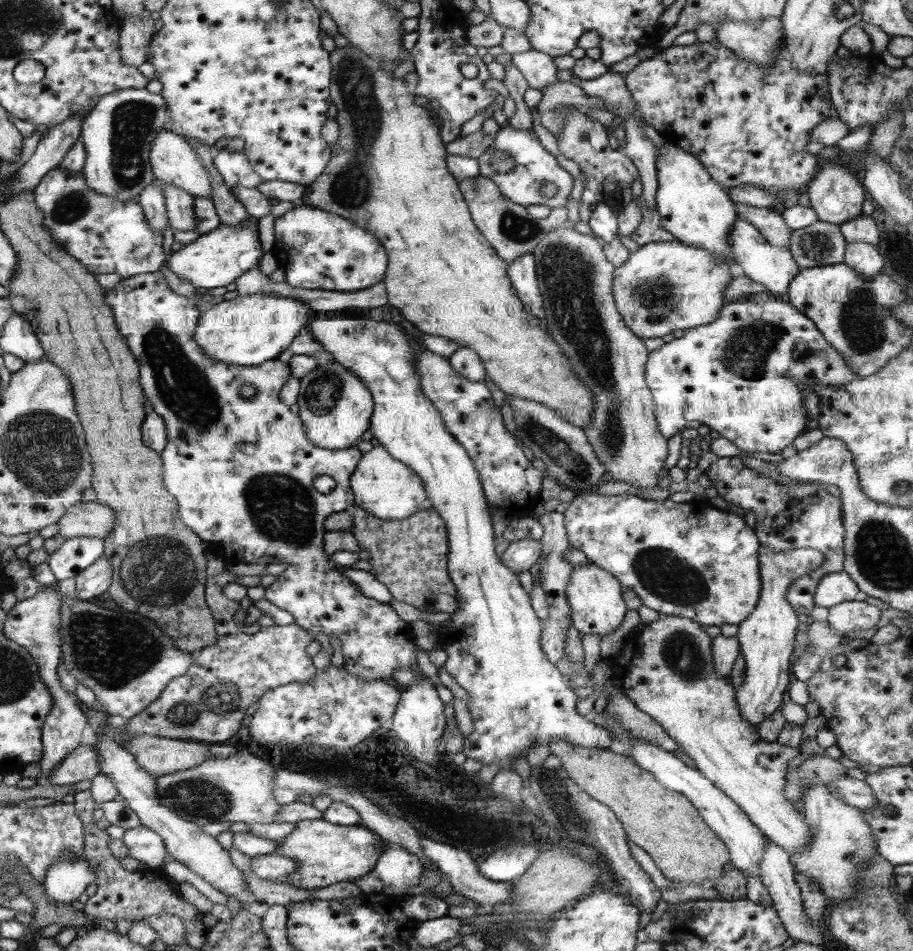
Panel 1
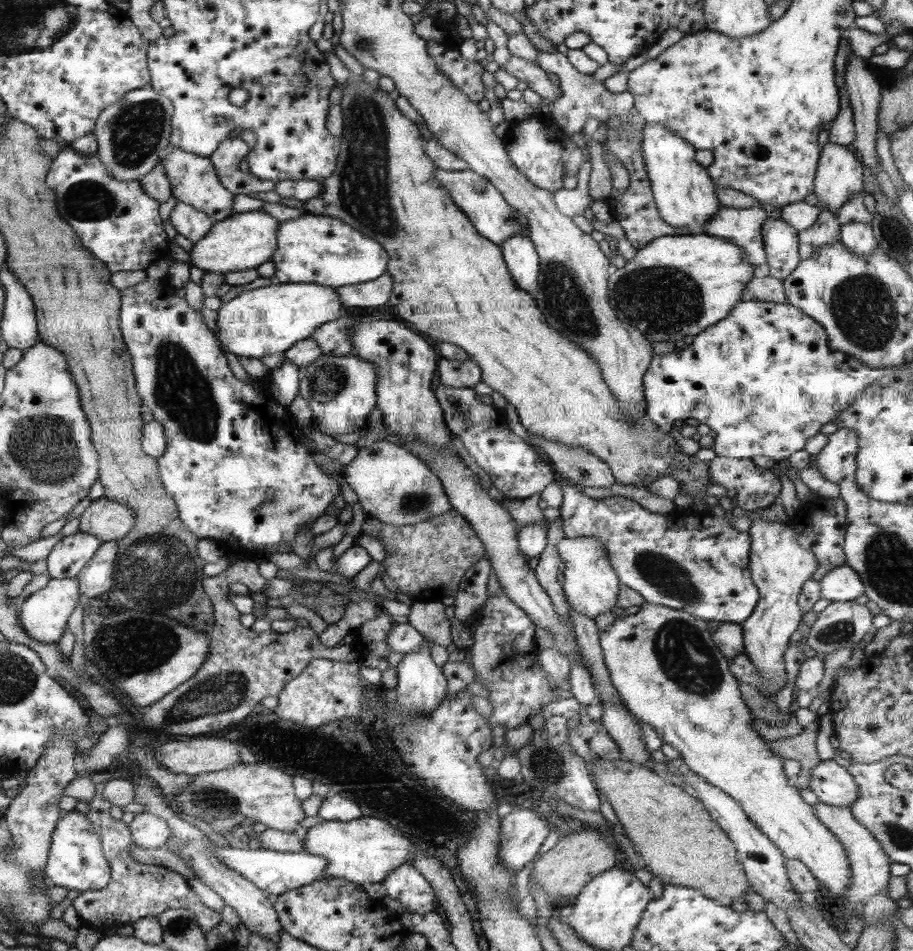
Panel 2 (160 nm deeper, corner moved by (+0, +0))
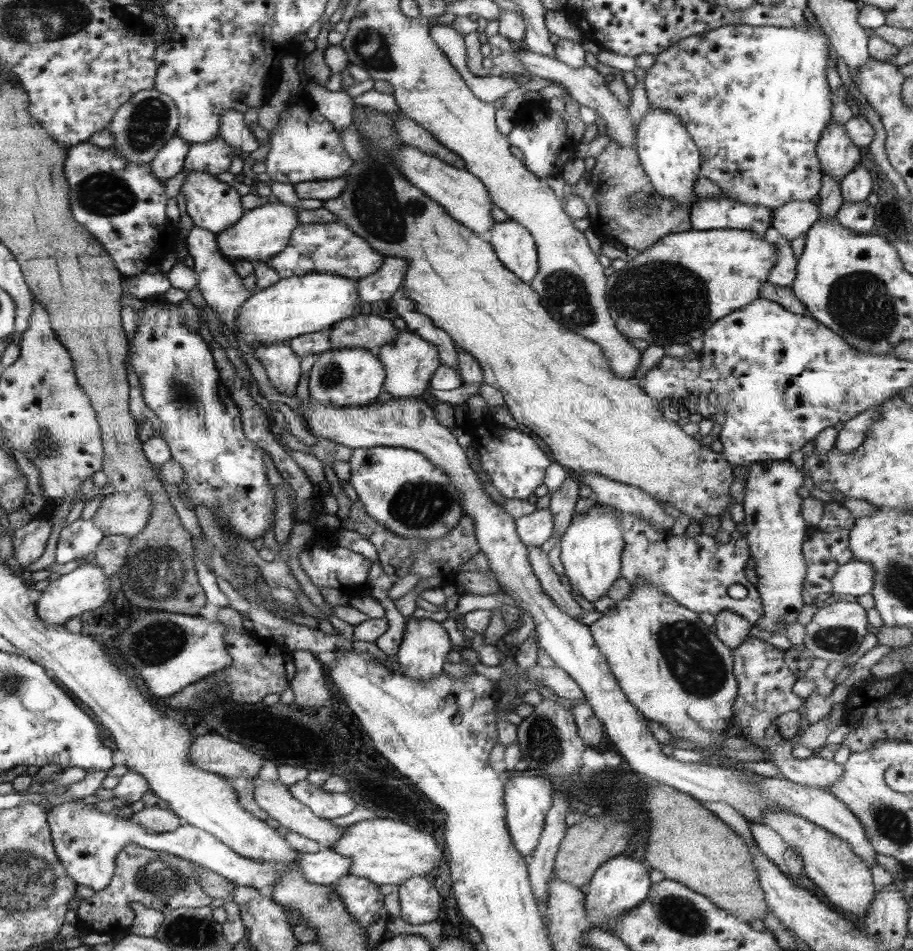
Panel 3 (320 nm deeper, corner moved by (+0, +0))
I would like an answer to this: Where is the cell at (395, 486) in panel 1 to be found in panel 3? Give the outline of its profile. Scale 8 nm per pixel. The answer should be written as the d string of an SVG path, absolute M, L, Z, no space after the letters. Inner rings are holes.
M403 447L356 448L349 460L350 484L378 524L407 539L442 538L463 518L461 492L424 454Z

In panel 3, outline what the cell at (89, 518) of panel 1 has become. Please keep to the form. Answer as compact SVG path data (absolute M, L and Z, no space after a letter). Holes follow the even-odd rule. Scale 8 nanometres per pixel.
M115 491L101 499L100 507L91 519L106 535L133 537L150 523L154 503L148 491Z

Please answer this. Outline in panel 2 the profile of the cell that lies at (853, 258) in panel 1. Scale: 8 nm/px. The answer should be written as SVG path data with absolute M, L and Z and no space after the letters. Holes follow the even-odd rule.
M867 222L841 224L839 240L850 249L850 252L860 256L873 253L873 250L879 246L875 234L872 233L872 225Z

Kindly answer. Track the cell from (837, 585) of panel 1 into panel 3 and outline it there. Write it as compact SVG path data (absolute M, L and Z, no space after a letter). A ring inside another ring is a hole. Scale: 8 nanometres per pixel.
M853 558L850 562L838 566L831 580L831 594L851 594L855 597L871 594L874 575L875 570L870 563Z

